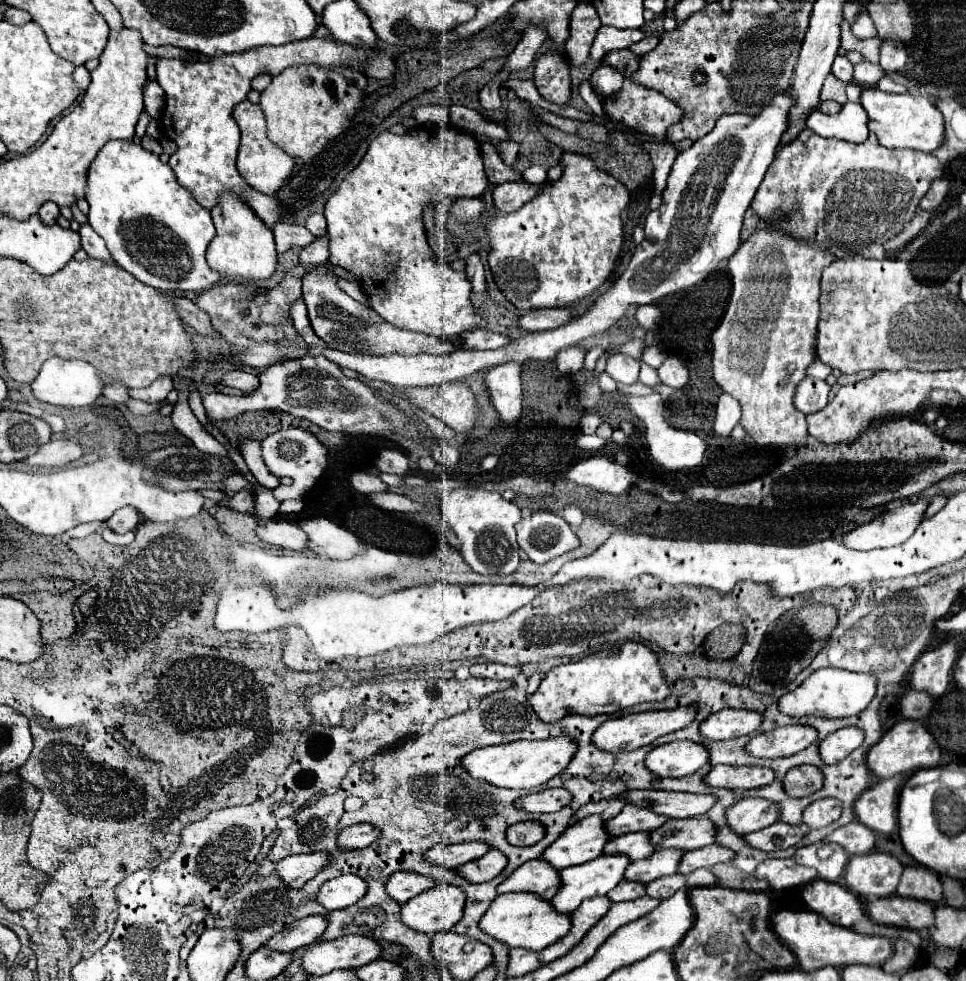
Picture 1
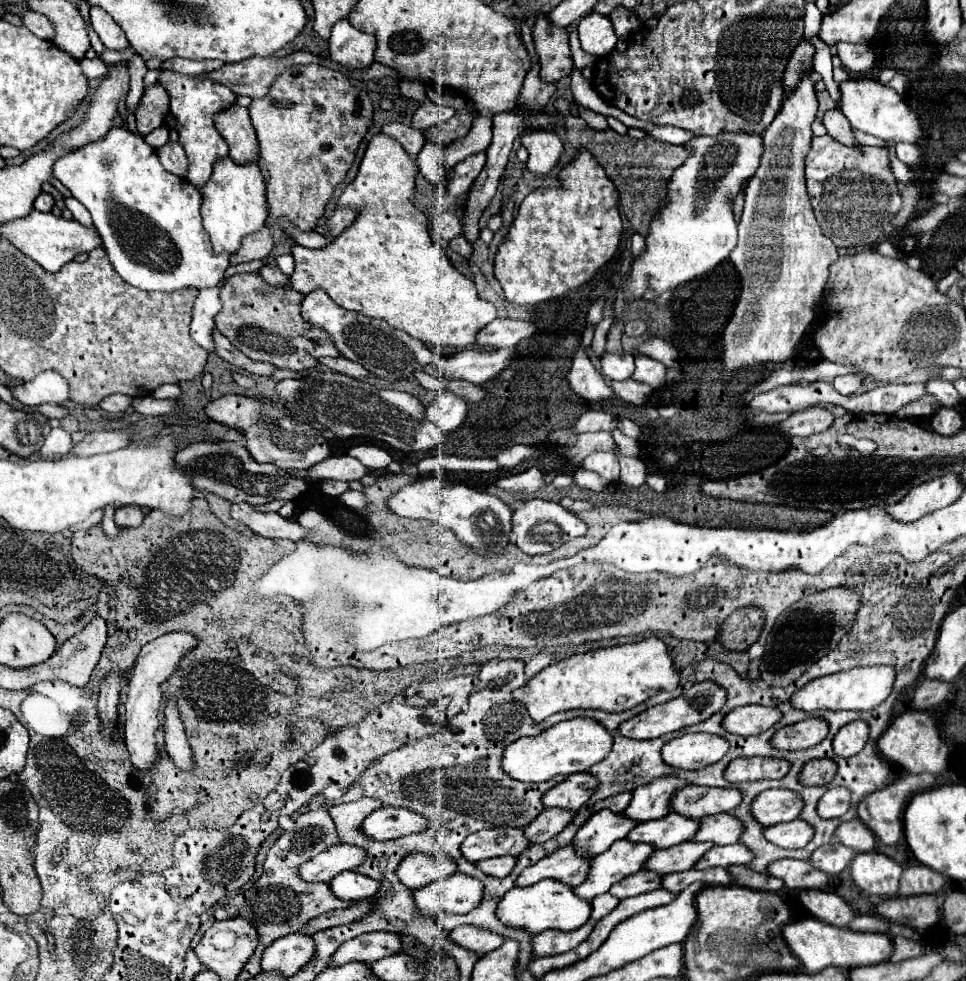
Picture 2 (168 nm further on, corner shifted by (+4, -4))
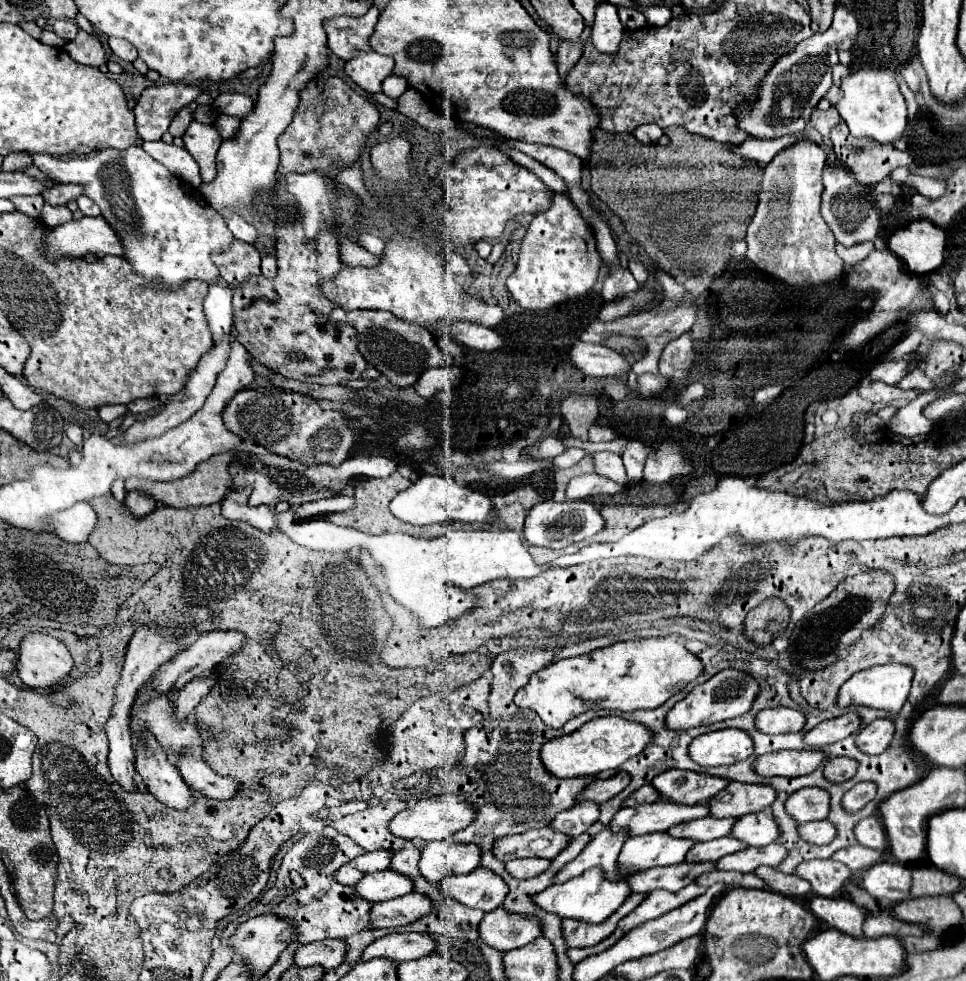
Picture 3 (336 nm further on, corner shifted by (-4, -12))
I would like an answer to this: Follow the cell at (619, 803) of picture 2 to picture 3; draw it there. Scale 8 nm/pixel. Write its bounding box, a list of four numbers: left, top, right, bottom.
[624,784,660,806]

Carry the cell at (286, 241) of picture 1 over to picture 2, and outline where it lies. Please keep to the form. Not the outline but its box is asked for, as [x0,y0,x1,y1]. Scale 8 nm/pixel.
[230,228,274,264]

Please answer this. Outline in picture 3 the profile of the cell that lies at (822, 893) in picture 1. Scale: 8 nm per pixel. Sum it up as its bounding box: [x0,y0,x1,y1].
[810,896,866,938]

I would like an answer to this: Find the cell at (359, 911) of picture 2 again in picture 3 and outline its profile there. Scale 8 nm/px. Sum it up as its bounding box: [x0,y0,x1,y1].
[370,892,434,928]

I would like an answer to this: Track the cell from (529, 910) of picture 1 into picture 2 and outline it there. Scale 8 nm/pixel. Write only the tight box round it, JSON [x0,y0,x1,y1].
[496,880,590,934]

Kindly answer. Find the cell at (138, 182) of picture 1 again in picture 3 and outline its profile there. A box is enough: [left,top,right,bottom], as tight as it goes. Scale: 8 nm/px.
[34,146,234,288]

